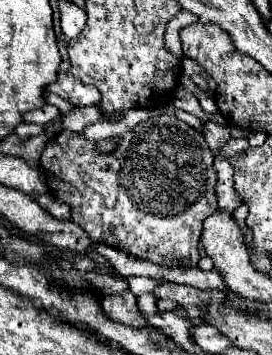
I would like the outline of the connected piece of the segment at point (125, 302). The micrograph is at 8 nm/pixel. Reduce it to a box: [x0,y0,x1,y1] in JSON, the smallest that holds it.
[102,291,152,329]

